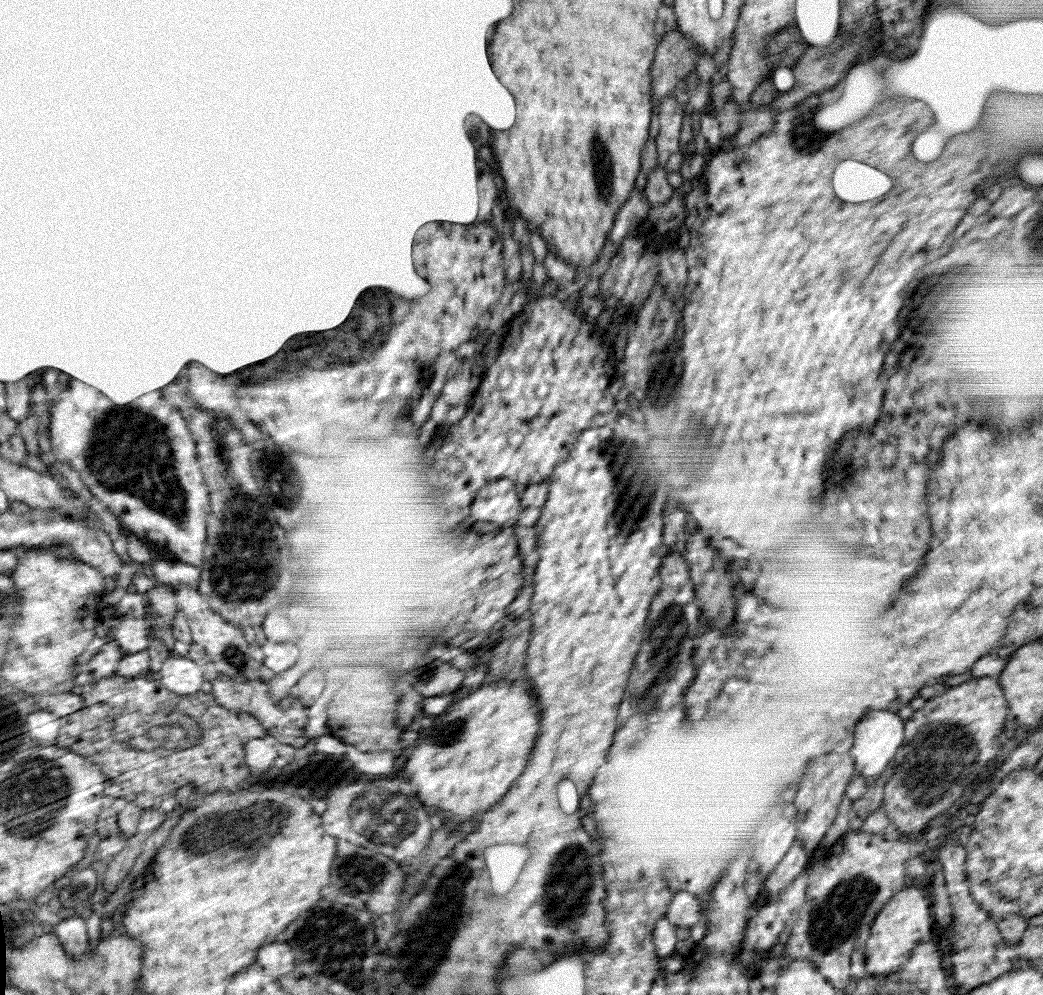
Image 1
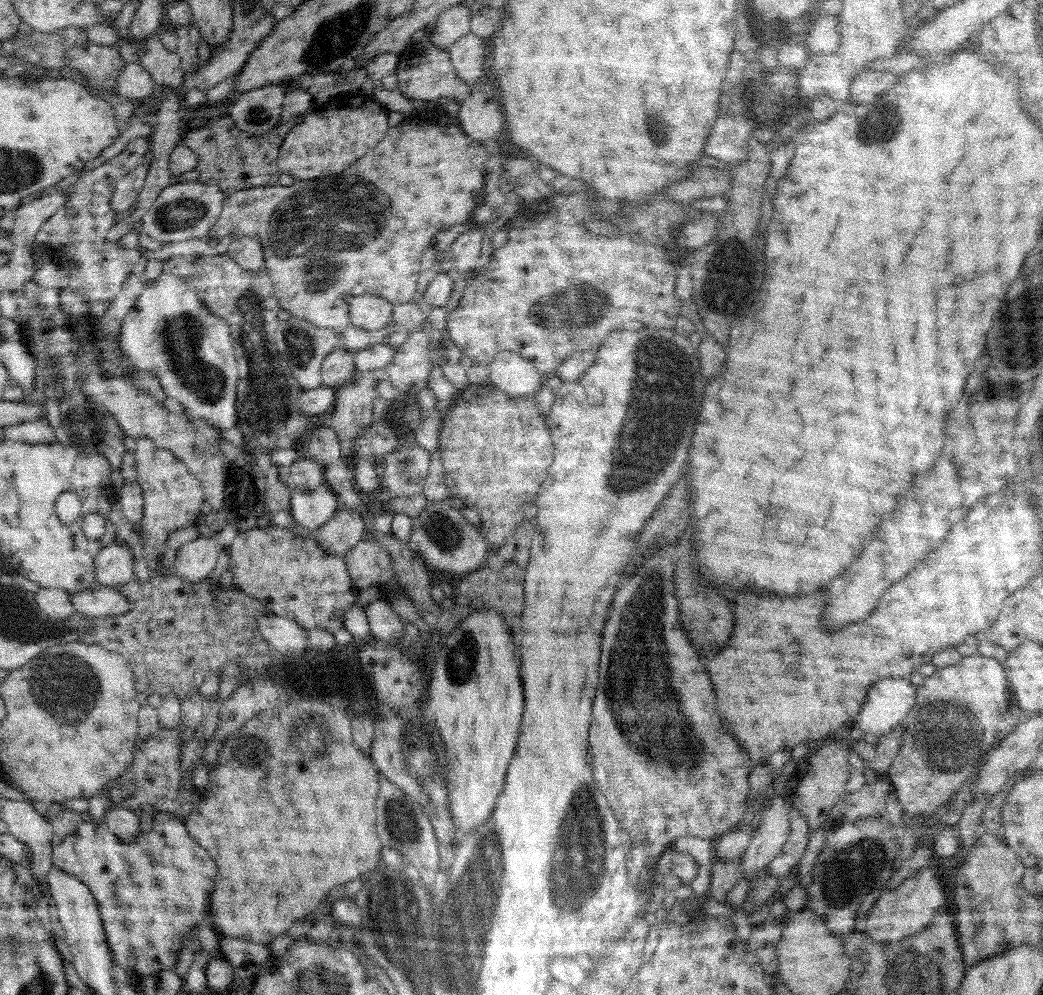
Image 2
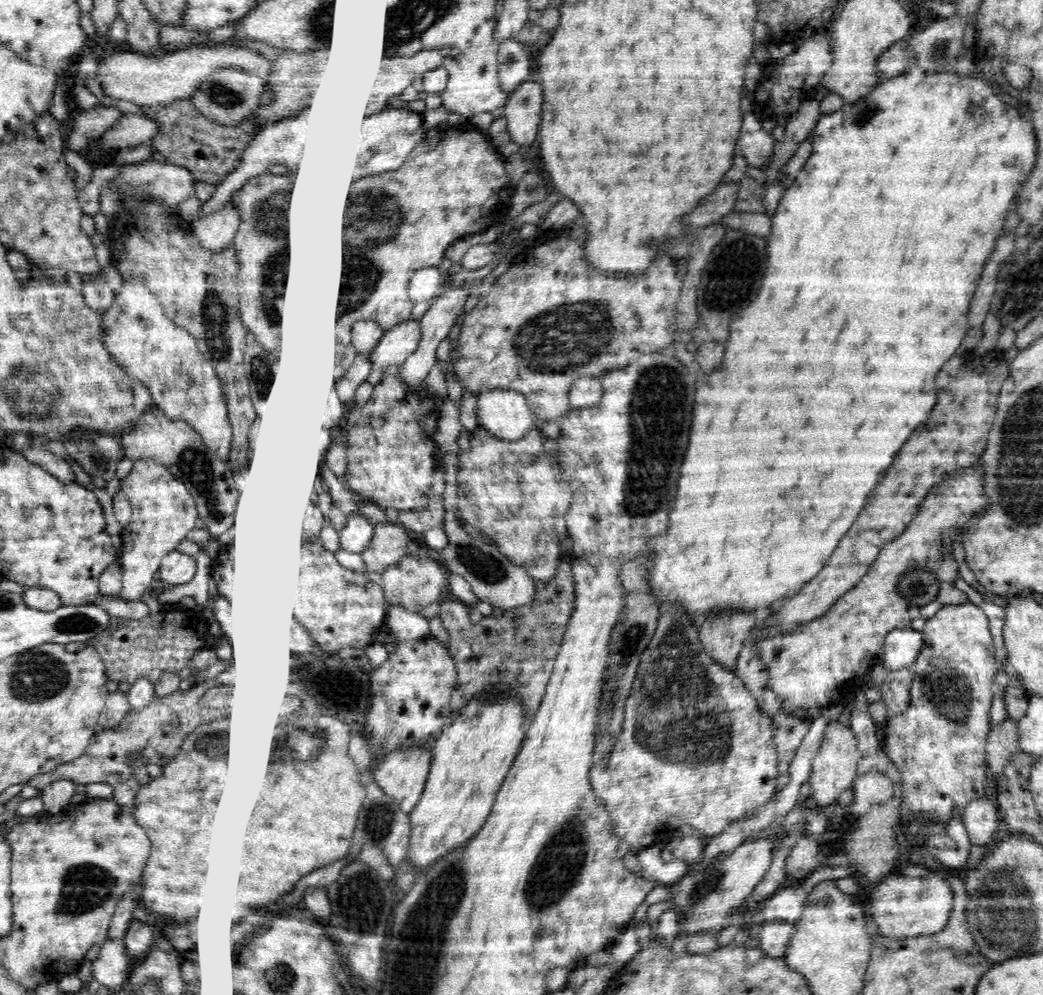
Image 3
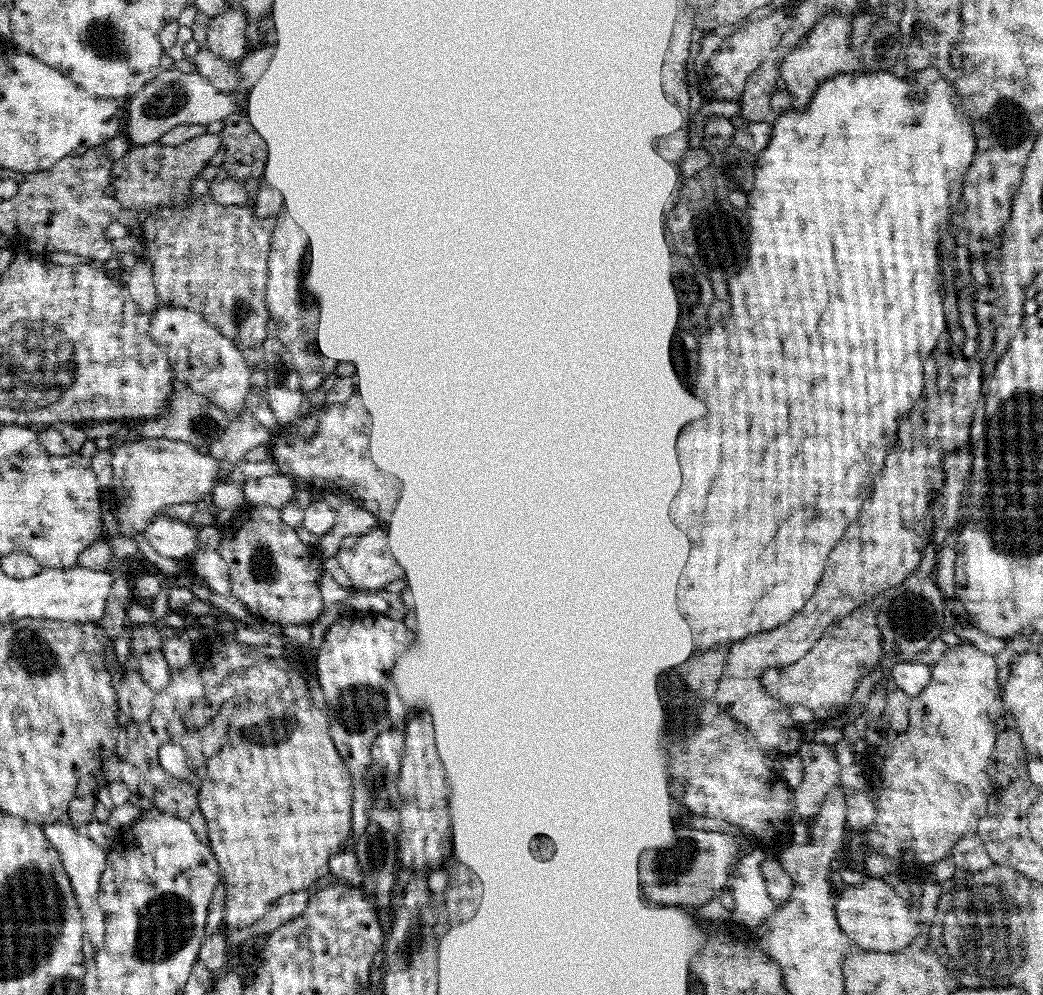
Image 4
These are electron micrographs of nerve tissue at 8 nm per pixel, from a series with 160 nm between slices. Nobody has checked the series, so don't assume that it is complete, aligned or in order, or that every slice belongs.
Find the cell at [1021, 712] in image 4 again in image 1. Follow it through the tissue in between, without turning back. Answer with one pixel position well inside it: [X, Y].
[1028, 677]

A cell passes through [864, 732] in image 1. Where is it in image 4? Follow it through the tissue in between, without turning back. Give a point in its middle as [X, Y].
[911, 677]

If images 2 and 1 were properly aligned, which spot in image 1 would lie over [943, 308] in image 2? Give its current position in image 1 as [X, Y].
[856, 295]

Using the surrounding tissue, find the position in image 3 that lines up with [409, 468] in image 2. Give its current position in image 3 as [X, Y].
[428, 506]

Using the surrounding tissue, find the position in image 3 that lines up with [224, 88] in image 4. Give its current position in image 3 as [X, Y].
[166, 70]

